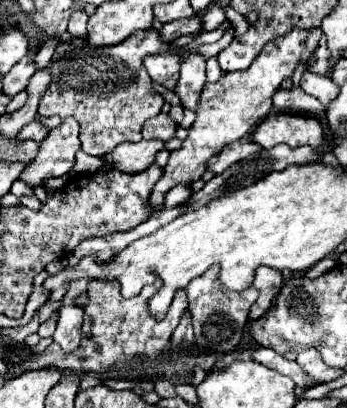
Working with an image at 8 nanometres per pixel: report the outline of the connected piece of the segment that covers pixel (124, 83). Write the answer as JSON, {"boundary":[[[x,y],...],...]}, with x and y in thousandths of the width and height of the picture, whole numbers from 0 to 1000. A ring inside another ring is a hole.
{"boundary":[[[637,66],[602,81],[579,81],[539,115],[510,120],[499,105],[470,105],[447,71],[395,76],[360,105],[337,115],[297,115],[291,125],[256,125],[239,115],[233,125],[210,125],[210,135],[187,135],[170,145],[153,174],[153,203],[135,213],[112,252],[118,287],[216,287],[233,306],[233,360],[245,375],[291,385],[314,375],[337,350],[354,346],[406,346],[412,301],[464,277],[470,238],[441,223],[435,194],[412,164],[412,140],[464,130],[464,125],[545,125],[545,115],[568,115],[568,105],[620,105],[637,91]]]}

